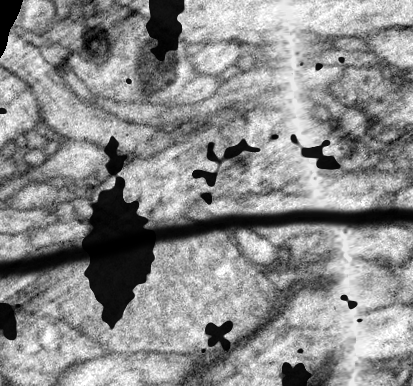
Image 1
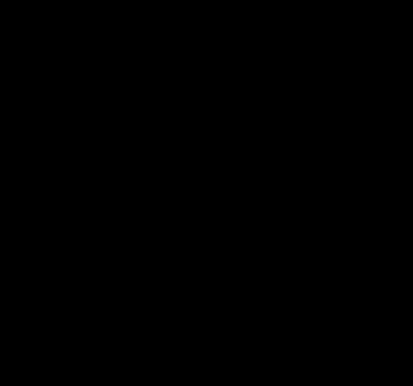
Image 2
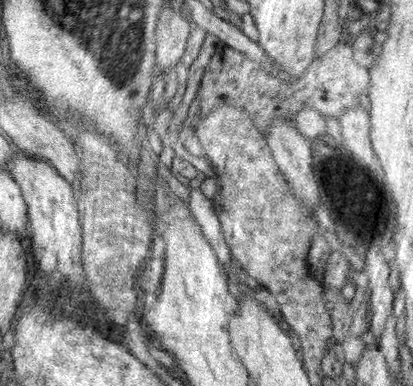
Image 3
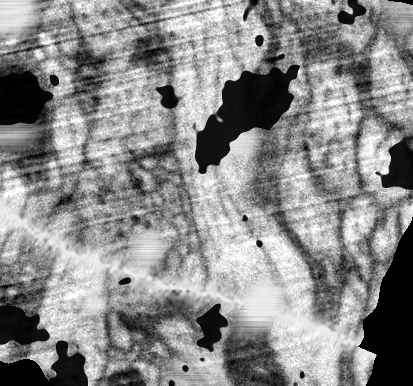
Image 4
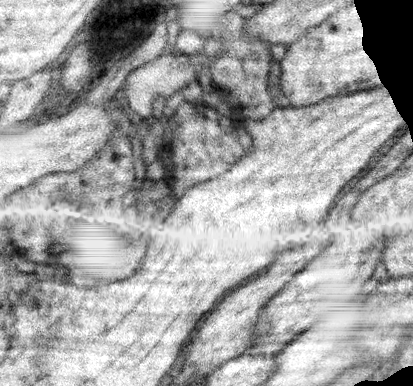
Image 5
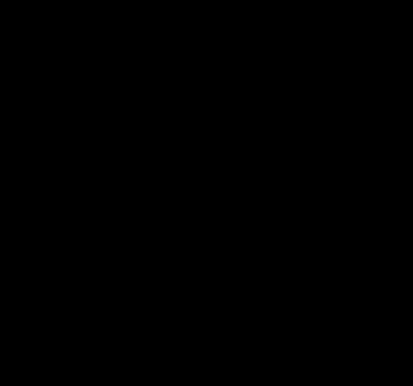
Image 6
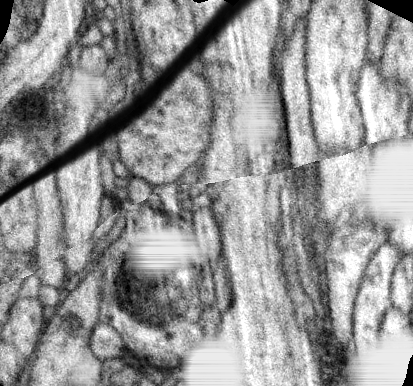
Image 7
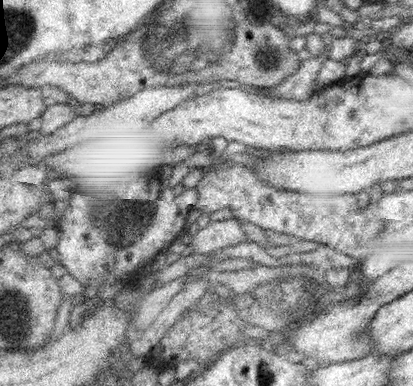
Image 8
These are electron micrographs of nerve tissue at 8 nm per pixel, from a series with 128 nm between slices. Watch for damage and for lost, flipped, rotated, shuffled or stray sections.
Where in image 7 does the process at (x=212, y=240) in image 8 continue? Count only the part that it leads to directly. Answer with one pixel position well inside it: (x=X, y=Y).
(x=204, y=233)

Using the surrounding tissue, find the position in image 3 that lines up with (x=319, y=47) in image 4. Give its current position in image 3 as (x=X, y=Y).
(x=75, y=332)

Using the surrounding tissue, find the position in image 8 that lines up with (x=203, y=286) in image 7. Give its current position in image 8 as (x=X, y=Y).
(x=143, y=258)

